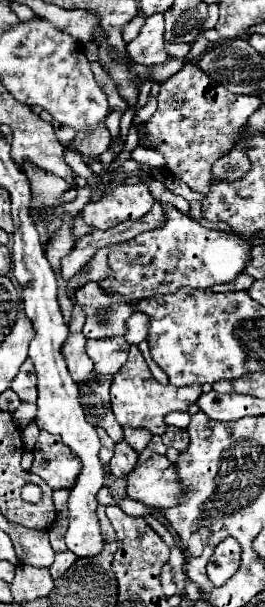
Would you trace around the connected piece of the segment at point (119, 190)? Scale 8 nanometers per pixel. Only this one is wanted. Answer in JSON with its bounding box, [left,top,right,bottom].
[83,183,155,231]

